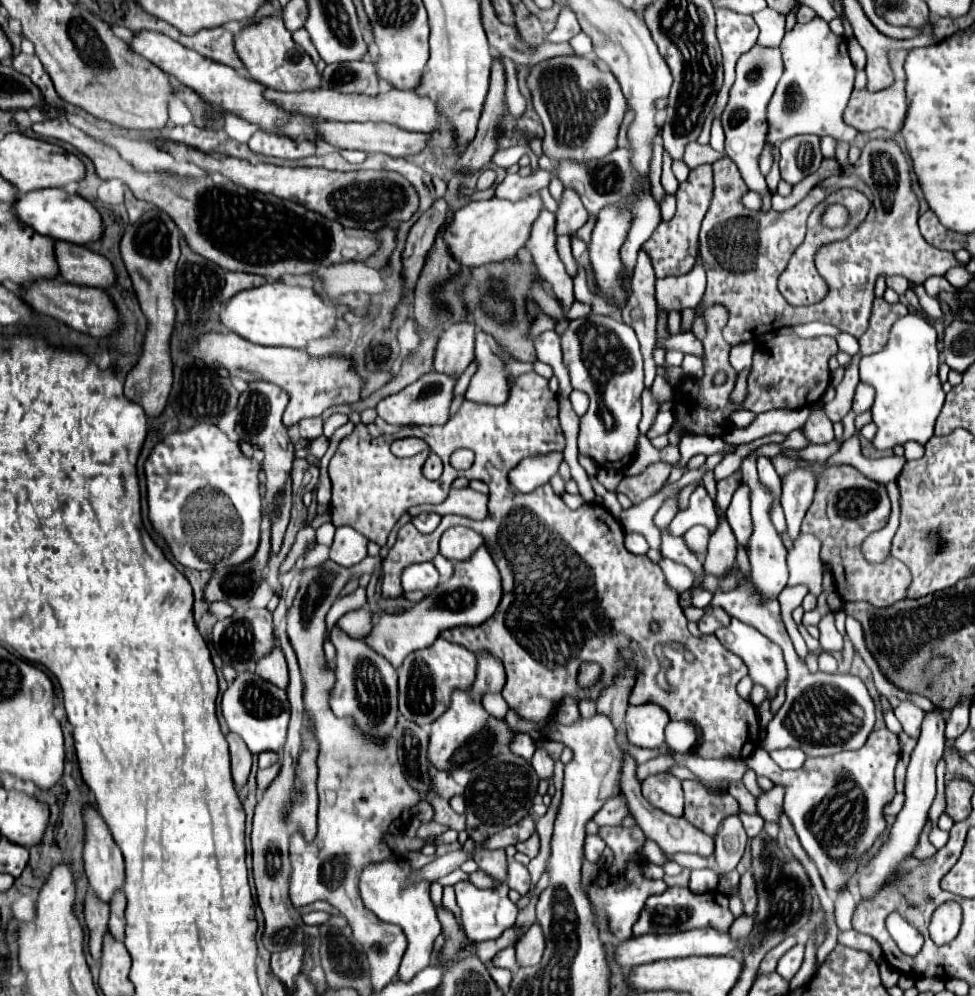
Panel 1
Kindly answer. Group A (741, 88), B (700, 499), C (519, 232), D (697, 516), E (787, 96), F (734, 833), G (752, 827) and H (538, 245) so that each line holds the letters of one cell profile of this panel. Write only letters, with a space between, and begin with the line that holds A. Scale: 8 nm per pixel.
A
B D
C
E
F
G
H

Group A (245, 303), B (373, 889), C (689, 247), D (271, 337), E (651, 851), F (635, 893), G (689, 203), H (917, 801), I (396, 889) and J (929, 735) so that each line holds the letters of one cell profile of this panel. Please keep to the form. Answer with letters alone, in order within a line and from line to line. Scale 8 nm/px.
A D
B I
C G
E
F
H J

